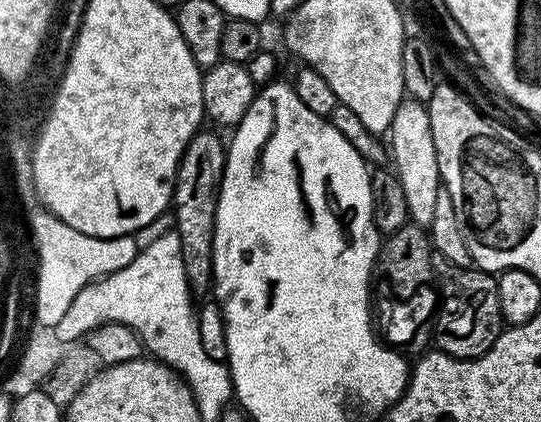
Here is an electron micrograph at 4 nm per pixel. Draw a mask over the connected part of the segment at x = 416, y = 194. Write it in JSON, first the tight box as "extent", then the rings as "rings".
{"extent":[388,98,440,226],"rings":[[[406,98],[400,106],[396,106],[396,114],[392,114],[388,133],[388,156],[392,161],[393,171],[397,172],[400,178],[400,186],[404,186],[404,198],[408,201],[410,220],[428,226],[435,213],[440,177],[436,162],[436,142],[432,142],[430,109],[423,101]]]}

